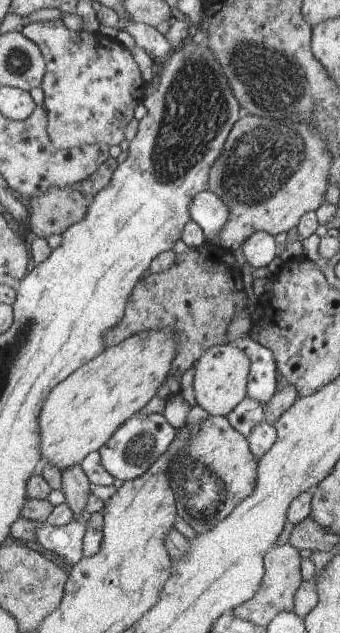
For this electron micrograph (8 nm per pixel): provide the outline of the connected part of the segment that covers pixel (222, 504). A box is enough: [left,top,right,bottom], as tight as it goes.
[168,403,259,534]

